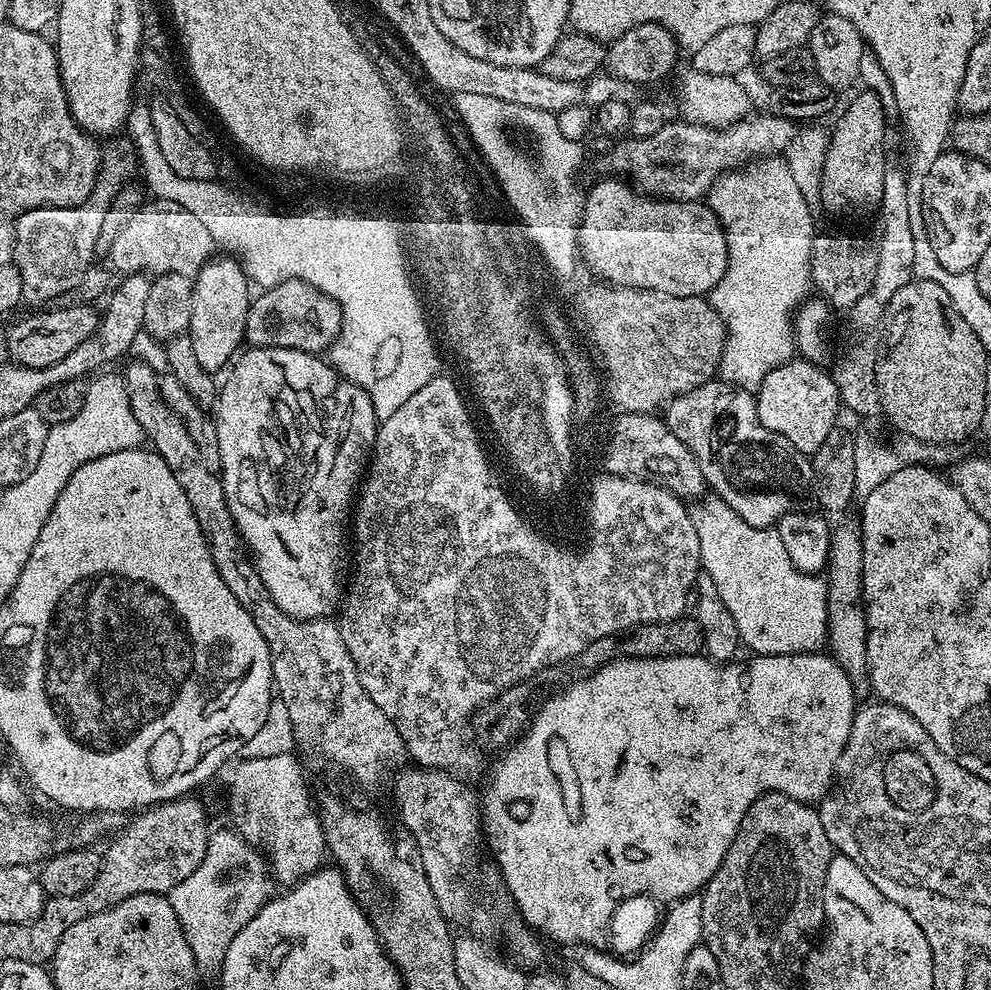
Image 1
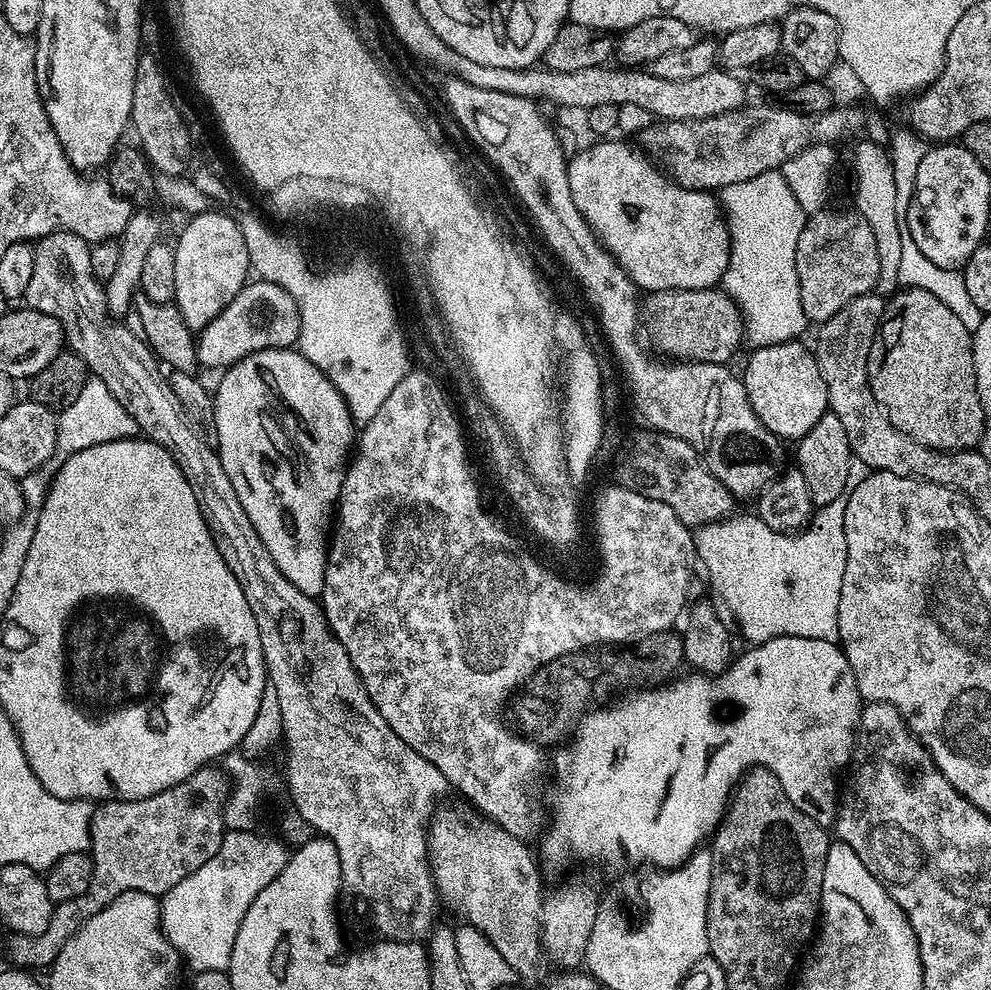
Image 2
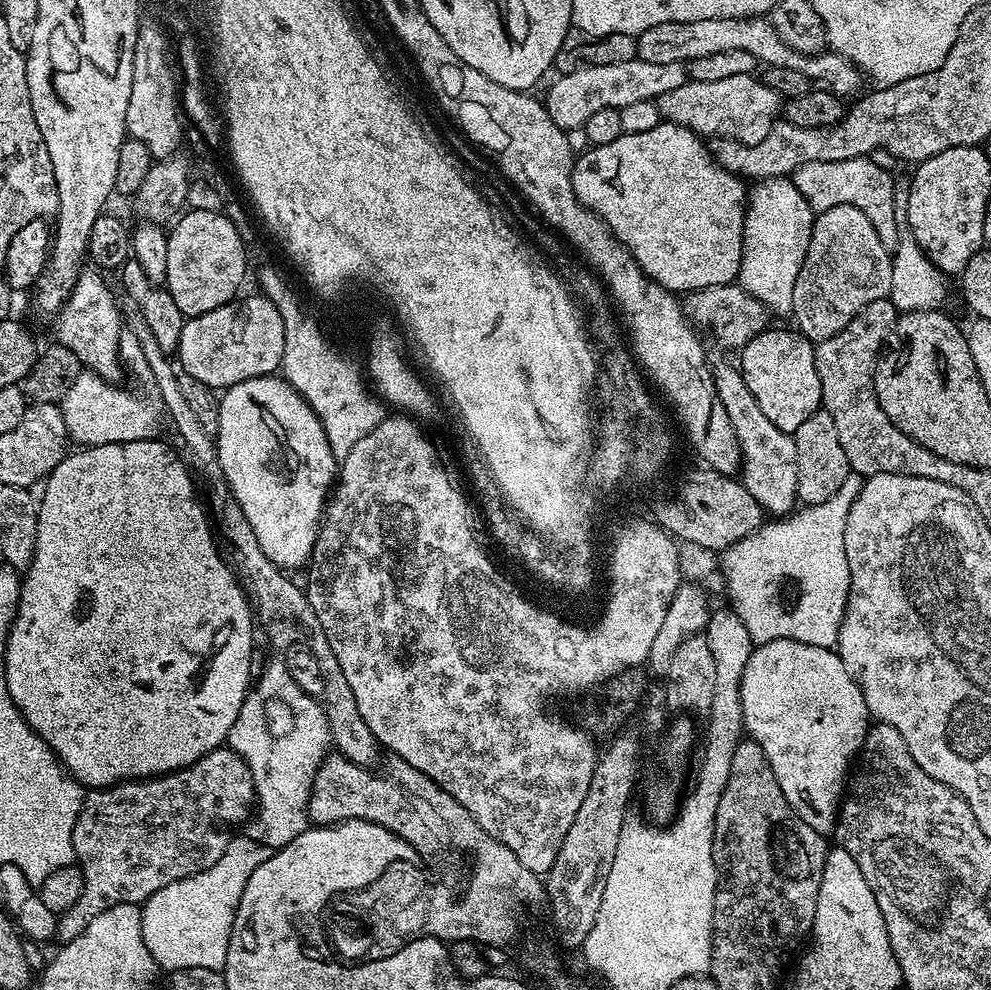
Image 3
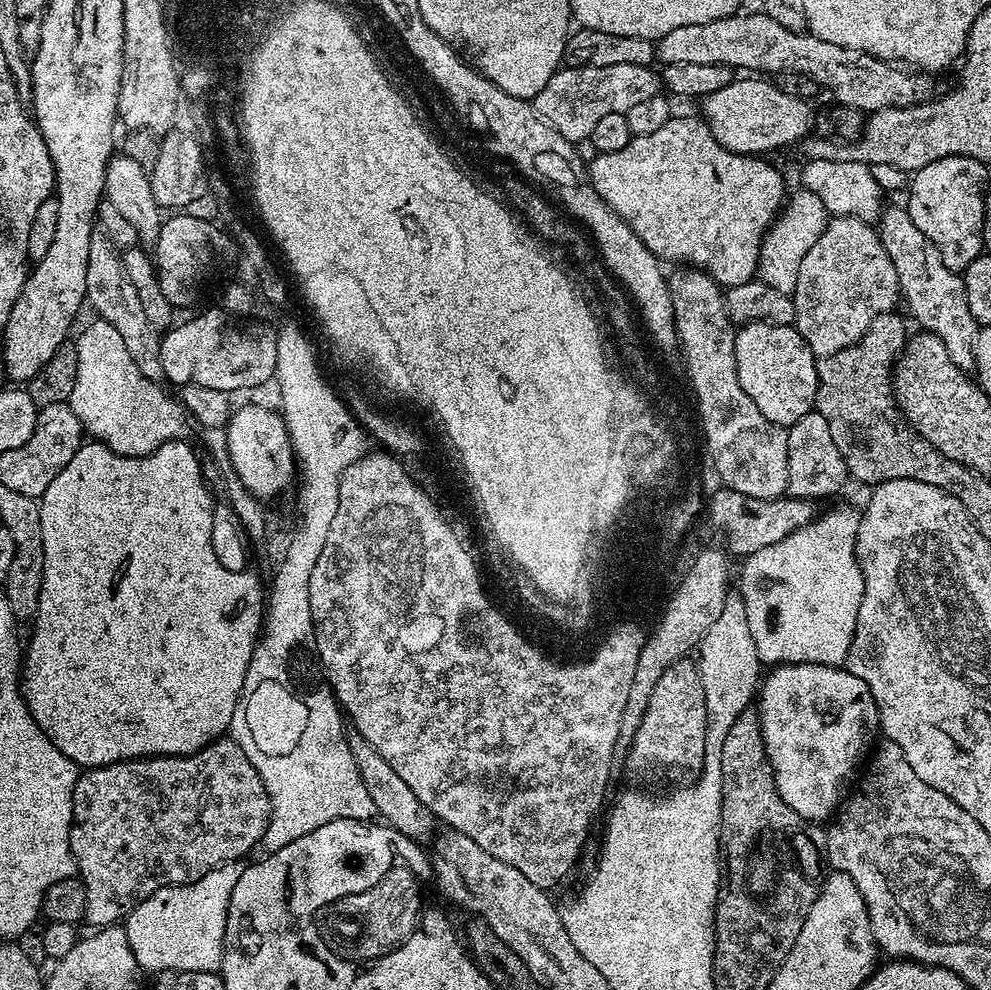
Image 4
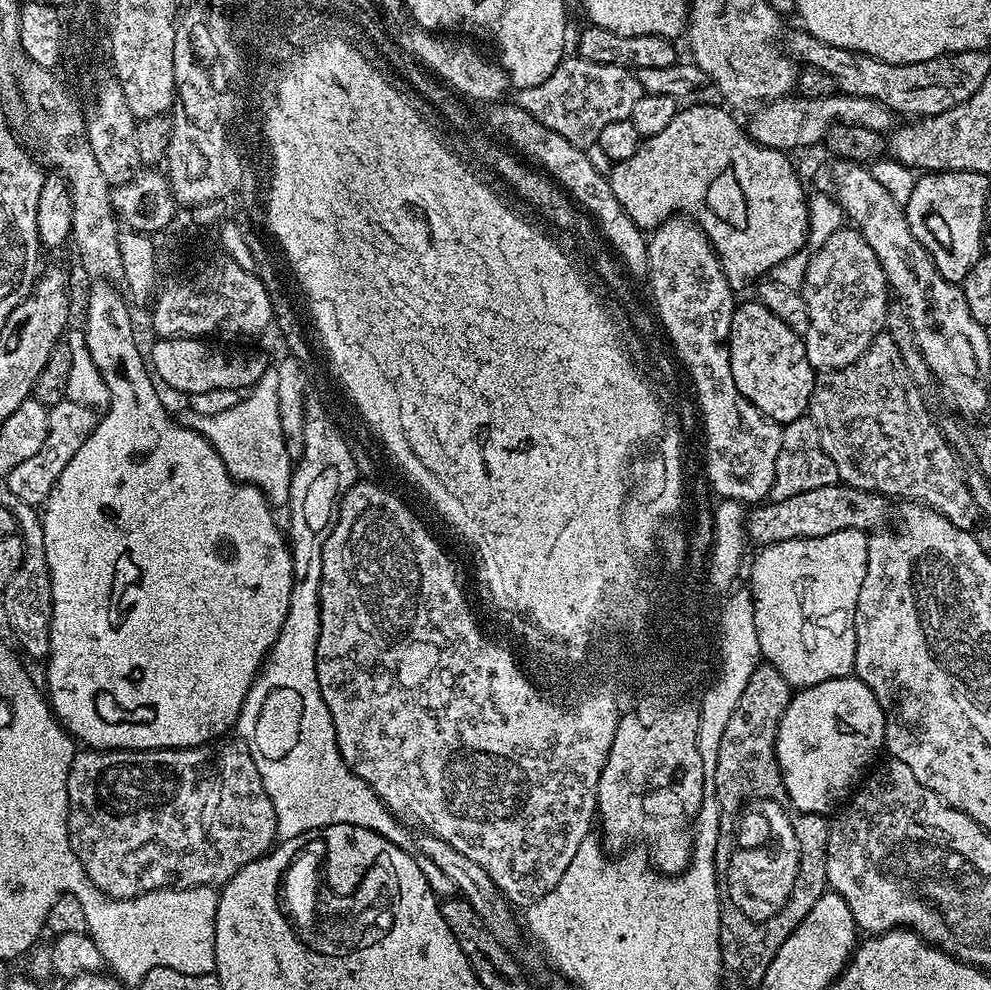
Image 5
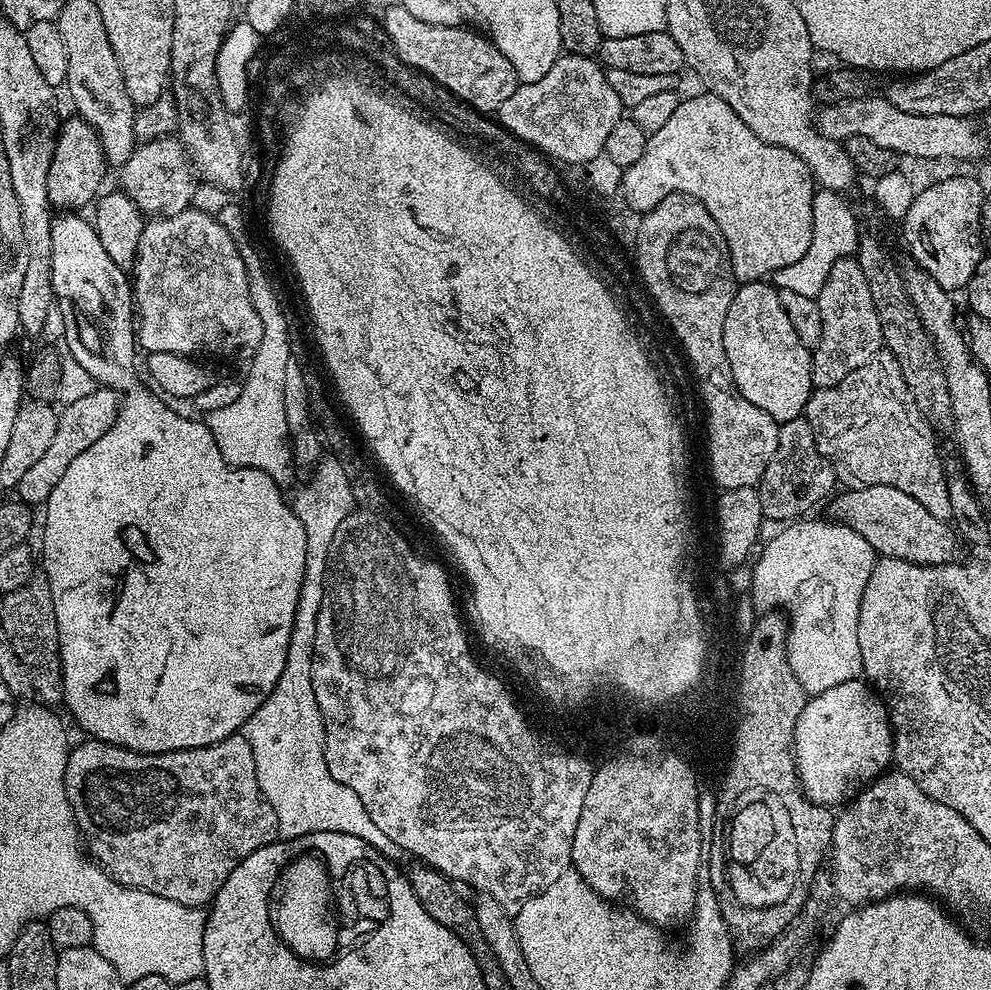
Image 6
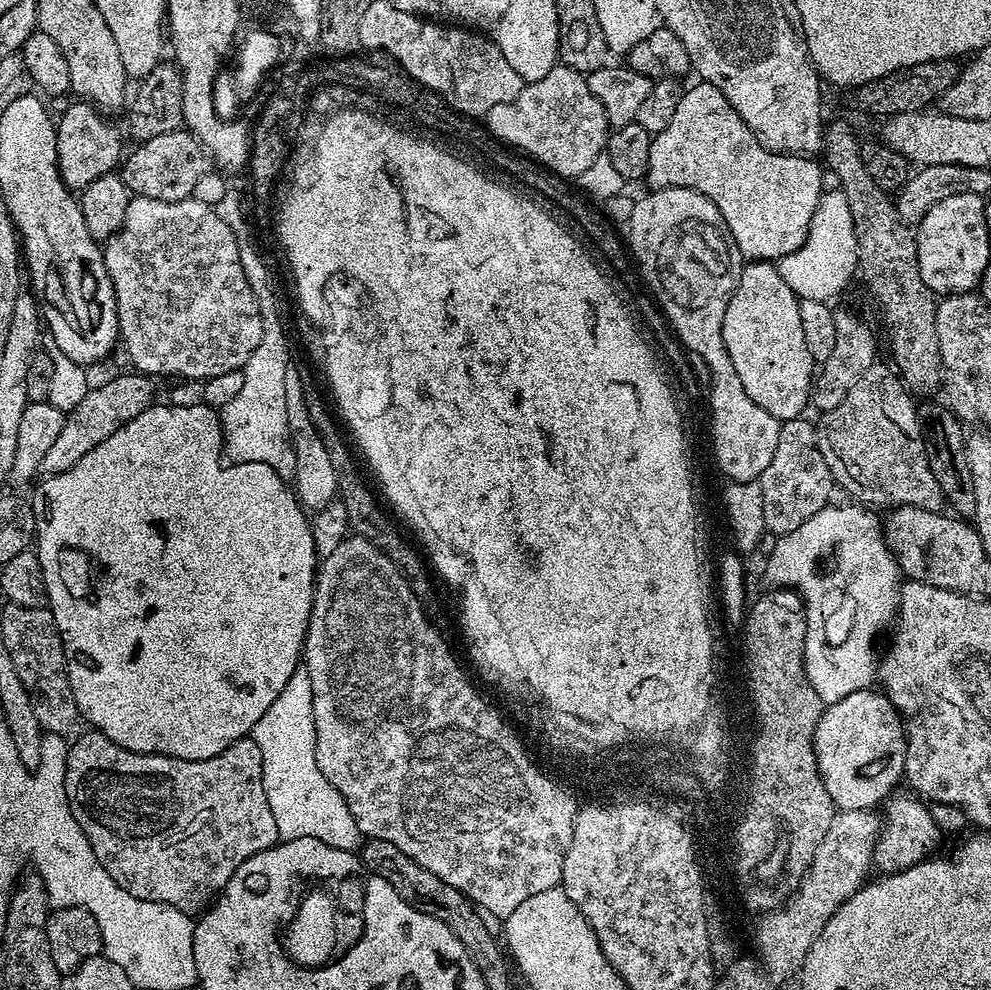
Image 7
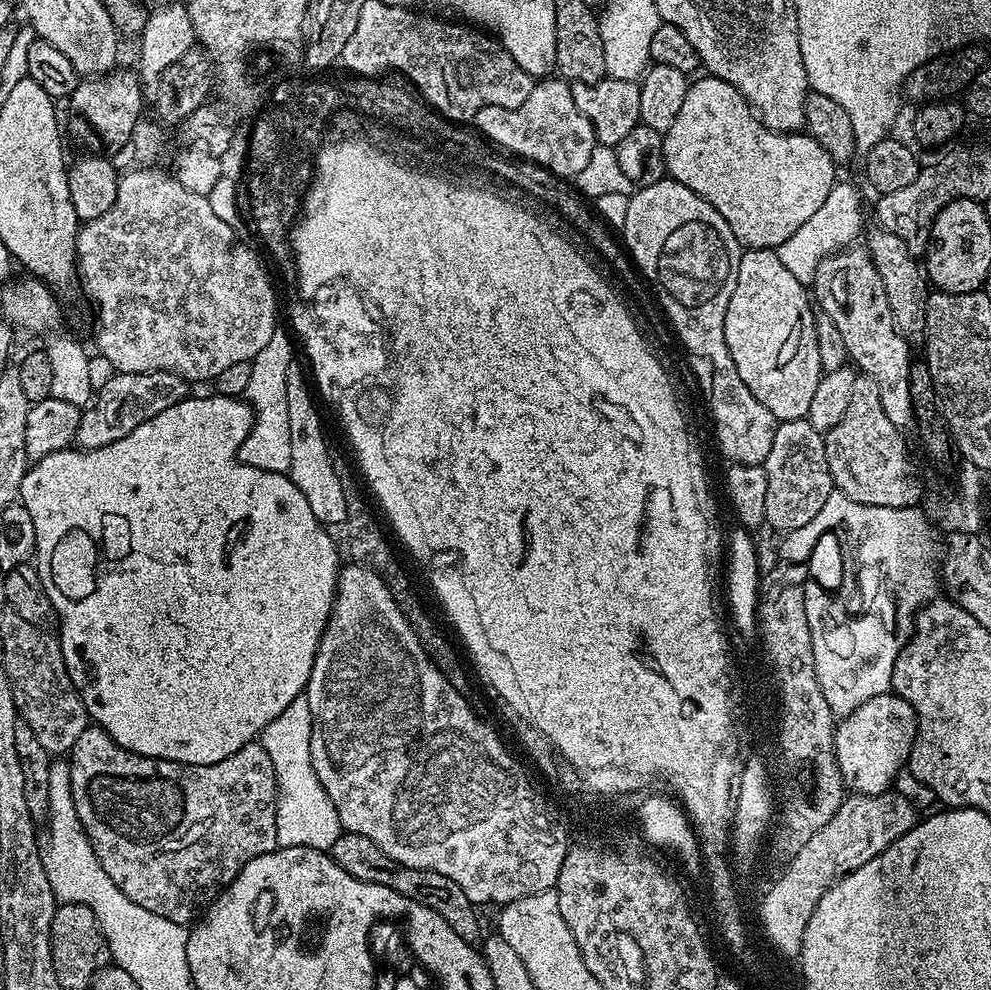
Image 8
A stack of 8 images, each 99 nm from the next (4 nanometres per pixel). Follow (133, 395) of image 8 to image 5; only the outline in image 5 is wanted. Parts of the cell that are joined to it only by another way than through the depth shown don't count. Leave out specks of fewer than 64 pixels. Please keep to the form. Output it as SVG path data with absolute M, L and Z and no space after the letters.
M67 398L51 405L48 408L48 429L46 440L42 442L42 450L38 450L38 454L33 454L24 462L19 463L7 474L6 479L11 493L24 503L35 506L43 505L48 499L54 482L58 482L58 474L66 470L66 462L70 462L70 458L78 454L82 442L90 438L90 434L96 428L97 419L97 409L87 408L86 405Z

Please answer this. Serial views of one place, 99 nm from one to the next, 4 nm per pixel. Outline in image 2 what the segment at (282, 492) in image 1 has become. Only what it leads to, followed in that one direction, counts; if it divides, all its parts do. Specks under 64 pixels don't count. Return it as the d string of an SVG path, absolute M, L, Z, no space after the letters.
M272 348L269 352L257 352L256 355L232 365L221 376L224 377L221 378L220 385L214 388L216 401L214 406L214 422L216 423L214 444L220 453L222 466L234 486L234 491L238 494L238 502L242 502L242 510L246 510L250 522L254 522L254 530L258 530L258 538L262 538L266 550L270 550L270 558L274 558L278 570L302 594L313 598L319 597L324 591L330 529L334 524L334 513L338 508L340 492L344 489L344 474L350 463L350 453L353 451L354 441L358 436L358 428L352 419L352 411L348 409L348 401L303 354L286 348Z

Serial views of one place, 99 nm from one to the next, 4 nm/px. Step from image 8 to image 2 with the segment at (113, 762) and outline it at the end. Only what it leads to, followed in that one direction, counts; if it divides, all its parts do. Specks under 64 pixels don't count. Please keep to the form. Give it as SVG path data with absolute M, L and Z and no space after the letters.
M205 766L199 768L190 778L178 782L178 786L170 786L170 790L162 790L150 798L141 800L105 800L93 811L92 830L90 833L90 855L92 857L92 877L90 886L86 886L86 894L78 894L70 902L55 905L50 918L50 926L42 930L40 936L9 935L8 956L15 967L20 970L47 969L58 958L62 946L74 938L74 934L98 910L106 910L118 894L141 892L162 898L182 878L194 874L198 866L206 866L214 854L218 854L218 846L224 841L224 803L230 798L230 780L219 767Z

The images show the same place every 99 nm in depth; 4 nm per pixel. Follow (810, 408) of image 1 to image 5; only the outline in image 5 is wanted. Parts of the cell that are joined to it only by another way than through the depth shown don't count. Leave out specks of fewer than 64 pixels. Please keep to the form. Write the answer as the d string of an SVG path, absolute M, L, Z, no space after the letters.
M749 298L748 301L737 303L734 314L732 315L732 329L728 335L728 349L730 350L730 374L734 374L734 386L738 386L738 390L744 395L748 401L755 406L758 411L766 418L770 418L775 424L781 426L794 422L794 418L805 415L808 410L808 403L812 397L814 390L814 382L816 381L817 371L812 368L809 359L806 356L806 346L801 336L794 334L794 330L790 330L790 326L786 326L786 322L782 322L782 318L778 318L778 314L774 314L770 310L766 310L766 306L762 306L759 300Z

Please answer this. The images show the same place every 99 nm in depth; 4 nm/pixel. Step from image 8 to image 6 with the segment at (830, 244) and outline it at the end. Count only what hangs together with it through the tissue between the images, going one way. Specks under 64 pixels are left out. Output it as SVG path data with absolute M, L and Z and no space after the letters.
M819 189L813 193L815 222L812 227L810 250L794 266L786 266L774 273L774 283L777 289L794 290L797 294L817 297L823 288L824 280L831 272L832 264L845 254L857 251L858 241L862 235L858 230L856 216L841 193L828 189Z

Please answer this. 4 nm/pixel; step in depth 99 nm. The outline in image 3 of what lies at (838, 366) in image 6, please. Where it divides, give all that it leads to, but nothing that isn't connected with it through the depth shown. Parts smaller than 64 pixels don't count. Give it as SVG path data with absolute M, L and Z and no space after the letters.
M843 203L817 213L813 219L810 244L794 286L792 318L795 327L813 343L820 343L844 329L870 302L887 299L895 287L895 261L884 247L873 223L856 206Z

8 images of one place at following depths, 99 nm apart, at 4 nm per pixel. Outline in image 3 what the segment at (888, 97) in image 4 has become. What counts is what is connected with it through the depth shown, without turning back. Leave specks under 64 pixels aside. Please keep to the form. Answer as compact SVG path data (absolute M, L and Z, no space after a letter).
M747 16L746 18L702 18L690 22L662 22L658 26L650 26L650 30L636 36L636 59L646 62L678 62L685 65L687 62L726 50L746 50L754 54L754 58L761 65L786 66L789 70L798 70L798 74L806 74L806 78L810 81L822 82L823 87L841 98L849 98L848 96L852 95L855 97L861 91L862 73L845 56L840 56L831 50L815 52L813 56L792 50L790 46L786 46L786 42L782 42L782 38L778 38L778 30L774 30L772 21L768 18Z

